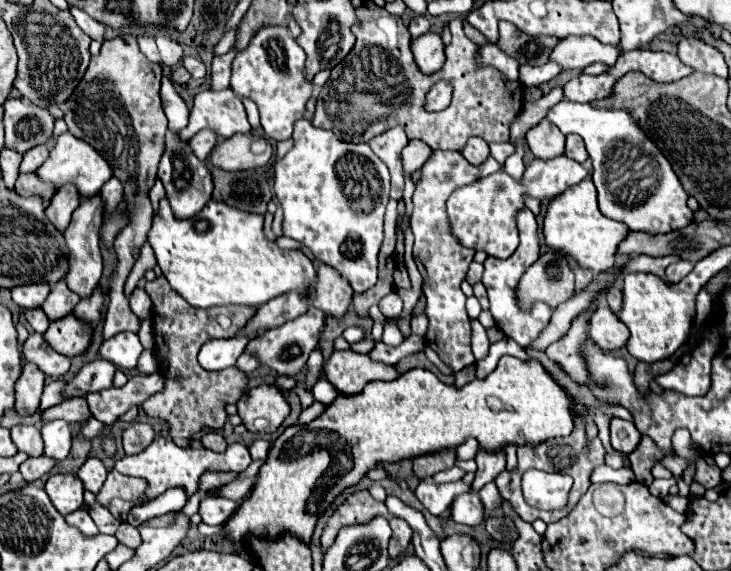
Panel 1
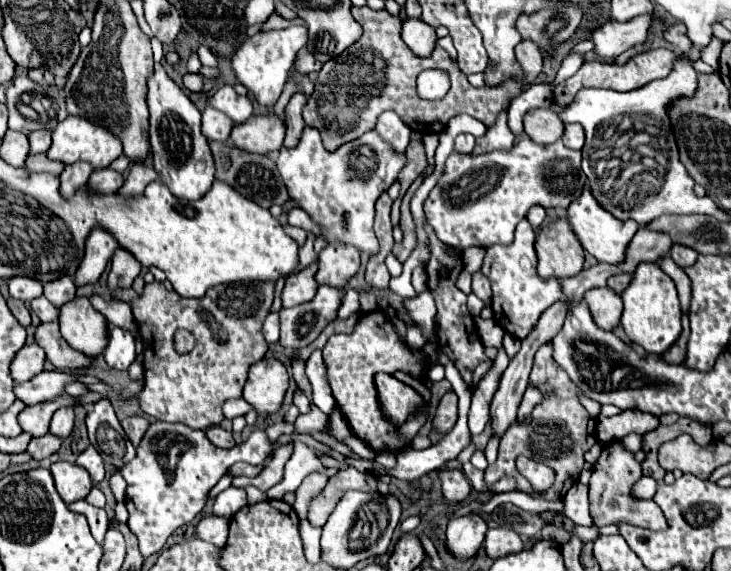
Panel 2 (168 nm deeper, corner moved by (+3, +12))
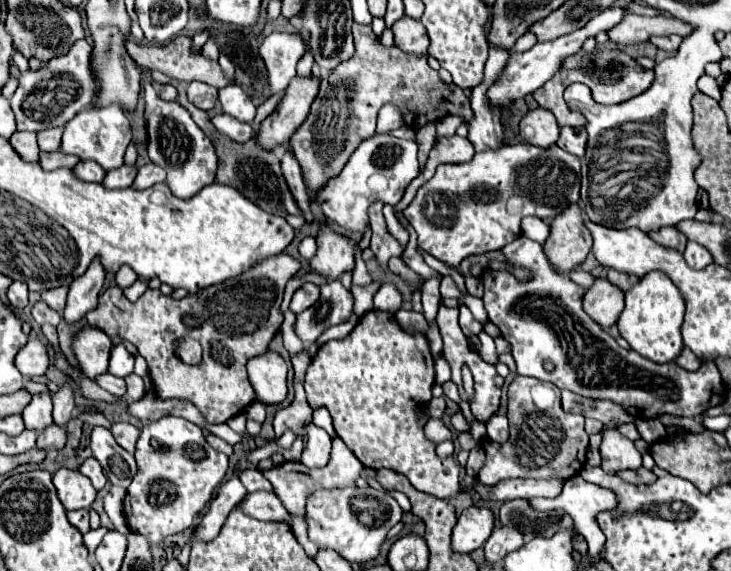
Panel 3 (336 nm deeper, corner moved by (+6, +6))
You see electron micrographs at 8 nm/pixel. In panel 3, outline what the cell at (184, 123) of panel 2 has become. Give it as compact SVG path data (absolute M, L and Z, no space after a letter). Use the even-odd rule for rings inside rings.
M151 82L145 84L145 122L147 122L147 154L153 164L161 166L167 172L165 184L169 190L187 200L195 196L203 186L215 180L217 158L211 140L203 134L203 130L191 120L189 112L179 102L167 102L159 96Z

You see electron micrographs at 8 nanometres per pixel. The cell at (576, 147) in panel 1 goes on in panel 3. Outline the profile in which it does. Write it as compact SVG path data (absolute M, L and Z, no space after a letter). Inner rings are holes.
M571 126L561 128L561 136L557 140L557 144L565 152L571 152L579 158L583 158L583 154L585 154L585 142L587 142L587 132L583 128L571 128Z

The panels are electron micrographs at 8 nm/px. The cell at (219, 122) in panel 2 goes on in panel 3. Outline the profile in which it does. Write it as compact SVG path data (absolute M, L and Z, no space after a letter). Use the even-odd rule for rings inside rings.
M217 114L217 116L211 118L211 122L217 128L217 132L221 132L223 136L227 136L227 138L231 138L235 142L247 142L253 136L251 124L243 124L243 122L235 120L235 118L227 116L227 114Z

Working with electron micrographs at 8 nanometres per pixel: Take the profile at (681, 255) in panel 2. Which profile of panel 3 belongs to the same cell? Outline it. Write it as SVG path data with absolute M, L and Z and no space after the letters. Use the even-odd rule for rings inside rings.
M687 242L687 248L685 248L685 252L683 252L683 258L685 258L687 266L691 266L691 268L695 268L695 270L701 270L701 268L705 268L707 264L713 262L711 254L709 254L703 246L699 246L699 244L695 244L695 242Z

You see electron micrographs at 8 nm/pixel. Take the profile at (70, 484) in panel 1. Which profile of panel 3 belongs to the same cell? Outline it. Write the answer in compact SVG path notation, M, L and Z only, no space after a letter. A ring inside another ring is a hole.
M59 468L53 474L53 484L57 488L59 500L65 506L65 510L89 508L97 494L87 476L69 468Z

